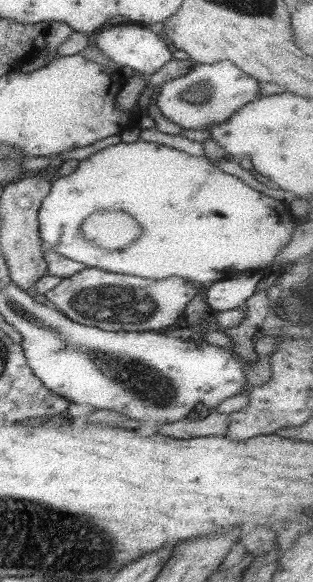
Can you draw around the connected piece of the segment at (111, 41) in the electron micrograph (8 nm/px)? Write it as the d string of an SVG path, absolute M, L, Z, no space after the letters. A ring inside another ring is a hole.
M131 22L119 24L115 28L109 28L109 30L103 30L97 36L97 48L109 60L112 60L118 66L130 68L135 74L140 73L143 76L150 76L159 71L163 65L172 59L171 52L165 44L166 41L153 34L149 28Z

